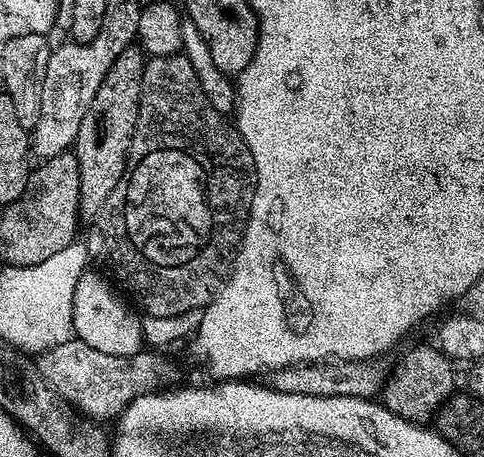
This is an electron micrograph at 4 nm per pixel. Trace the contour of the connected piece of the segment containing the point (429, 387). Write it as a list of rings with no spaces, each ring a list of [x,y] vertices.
[[[436,345],[411,347],[394,364],[393,371],[388,371],[383,387],[383,405],[408,422],[428,423],[455,392],[453,366],[454,363]]]

